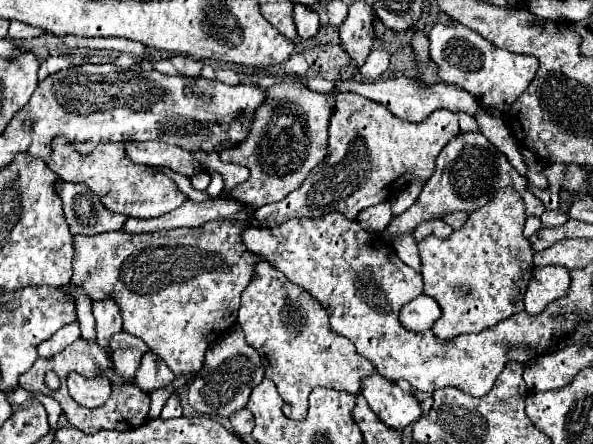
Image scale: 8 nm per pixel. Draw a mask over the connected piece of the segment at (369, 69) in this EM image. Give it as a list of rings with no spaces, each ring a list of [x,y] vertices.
[[[374,49],[368,57],[368,61],[364,63],[364,67],[360,69],[360,73],[364,79],[372,79],[374,75],[382,75],[388,67],[390,67],[390,53],[386,53],[382,49]]]

